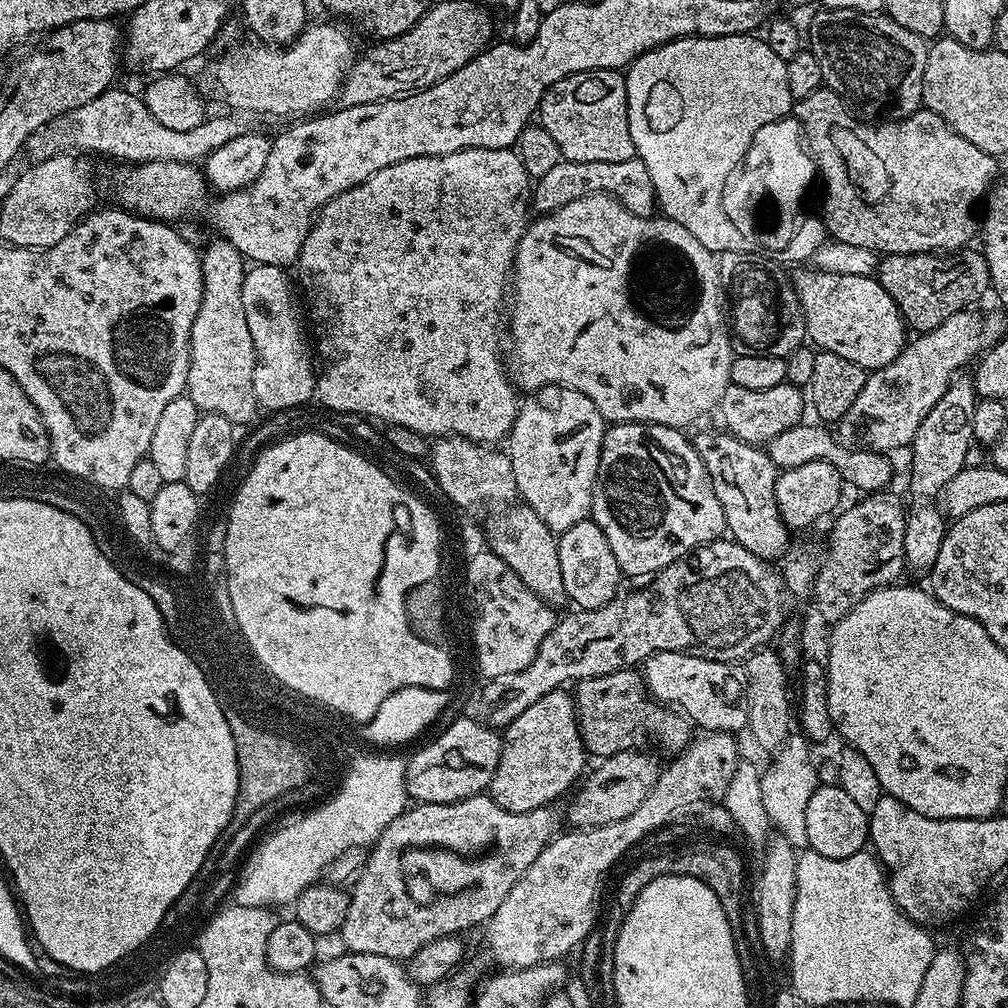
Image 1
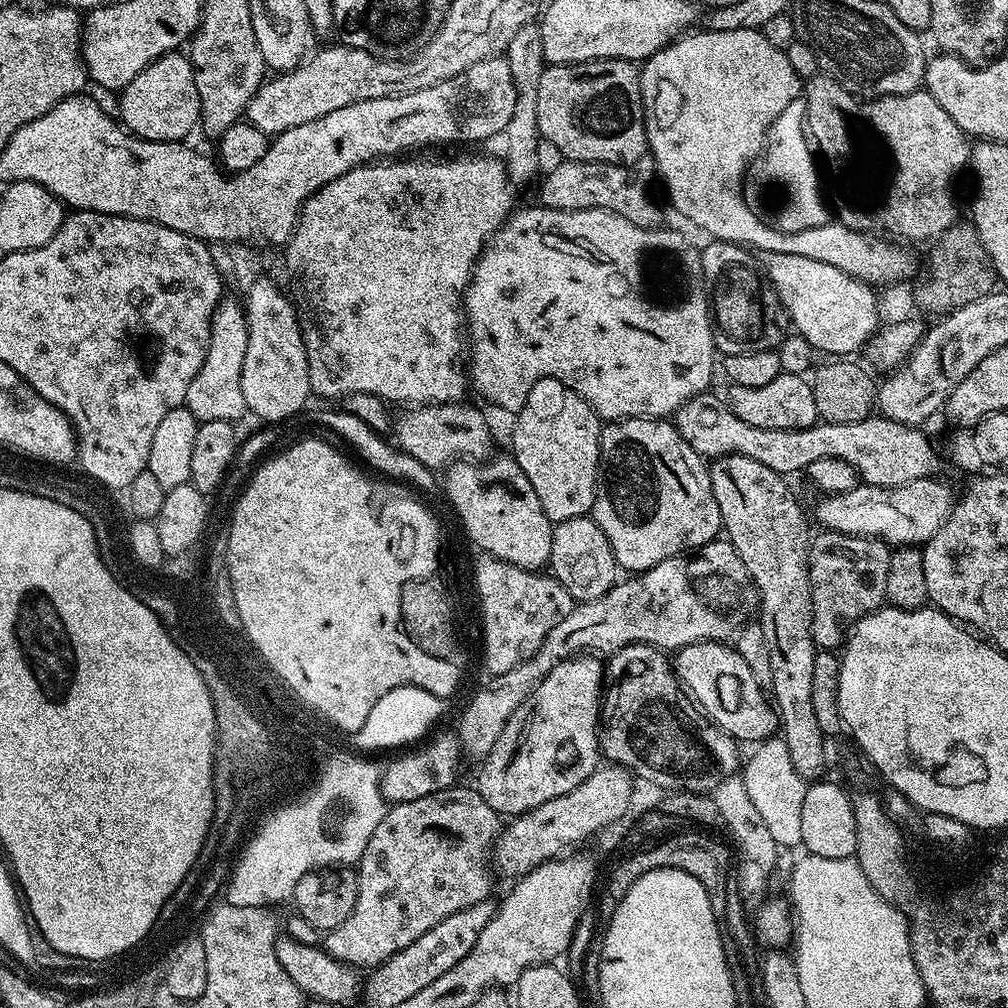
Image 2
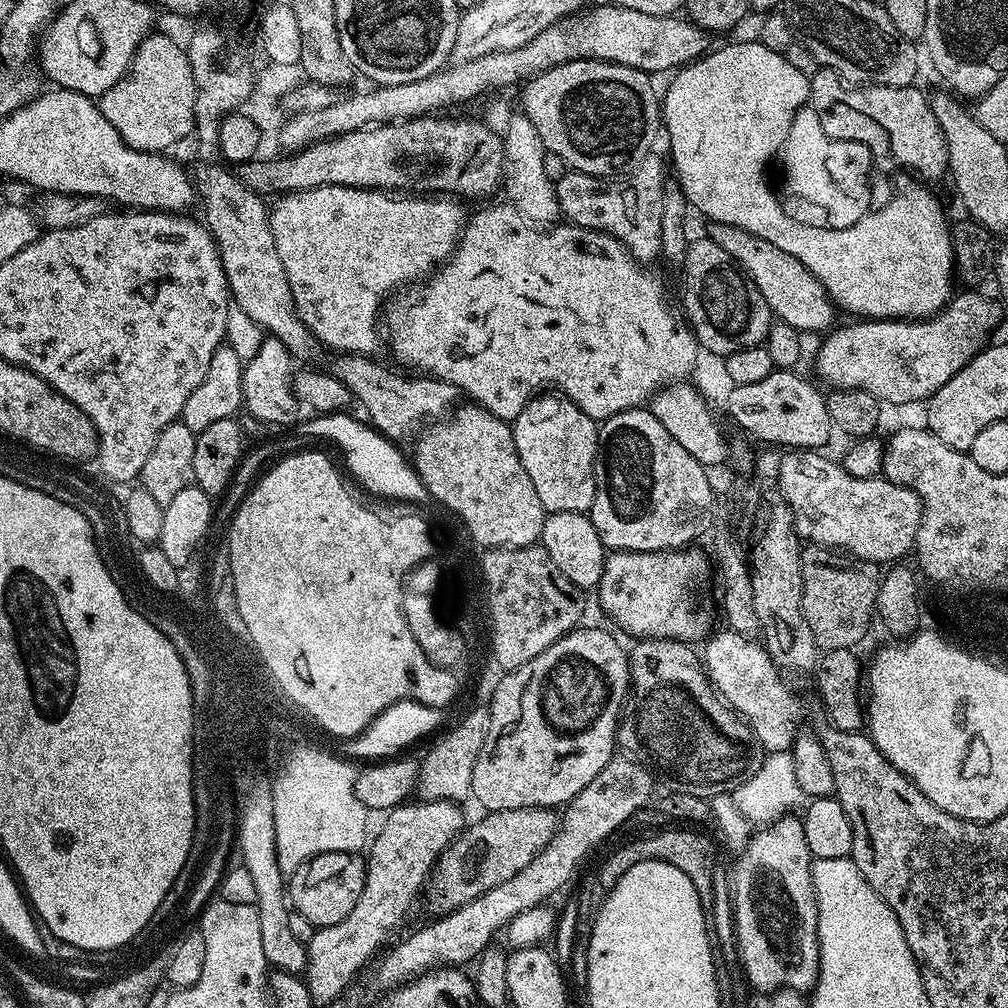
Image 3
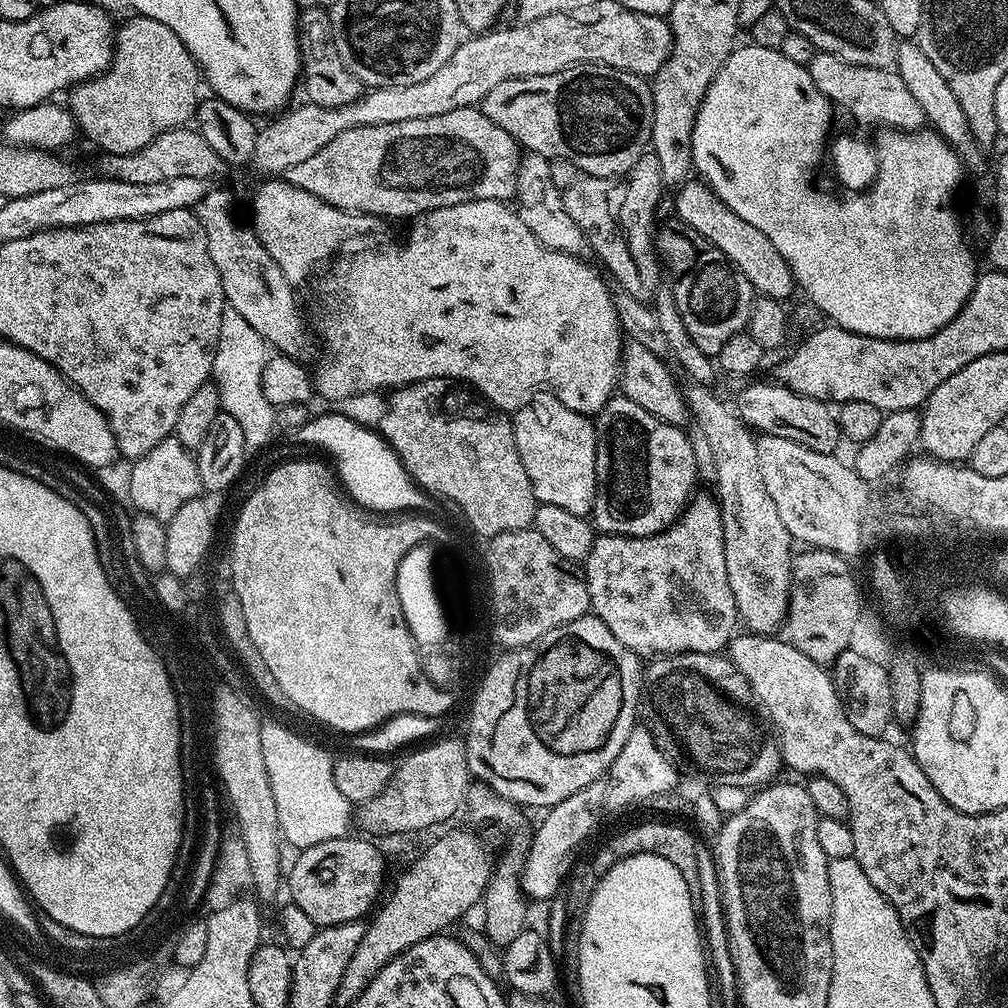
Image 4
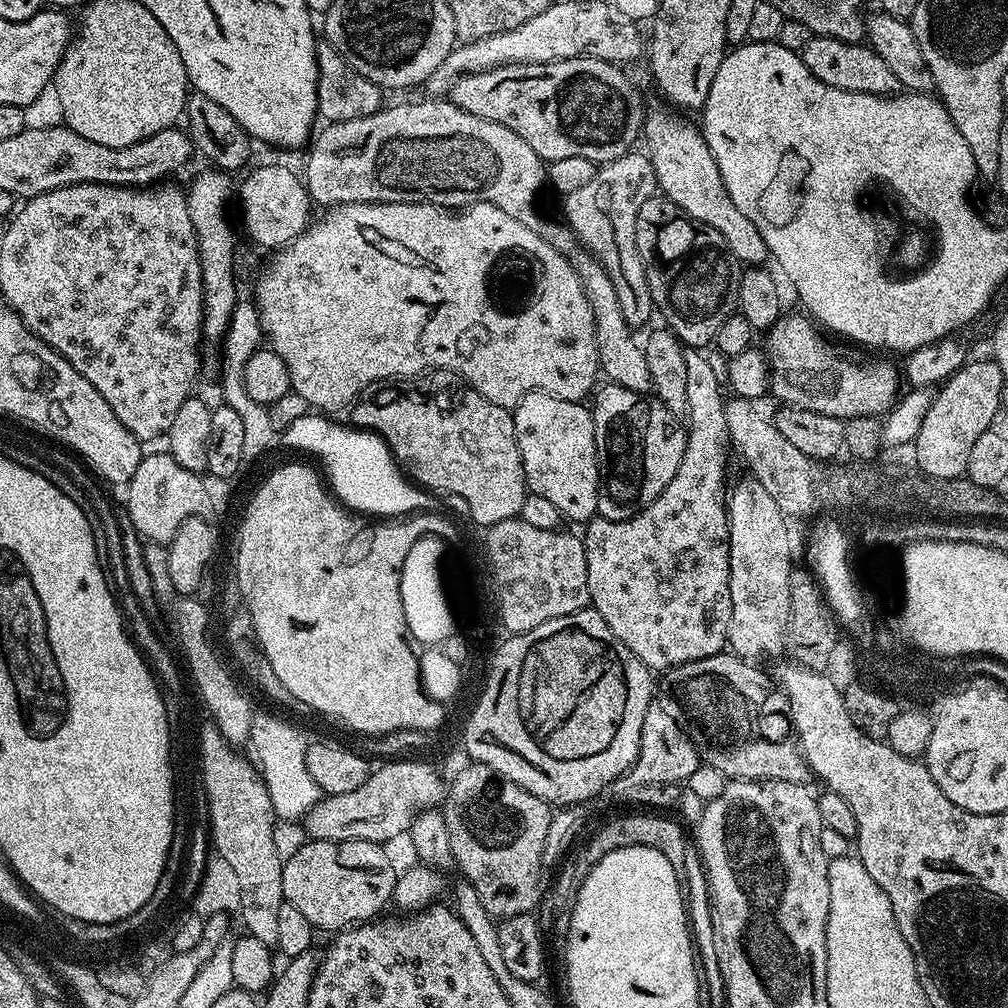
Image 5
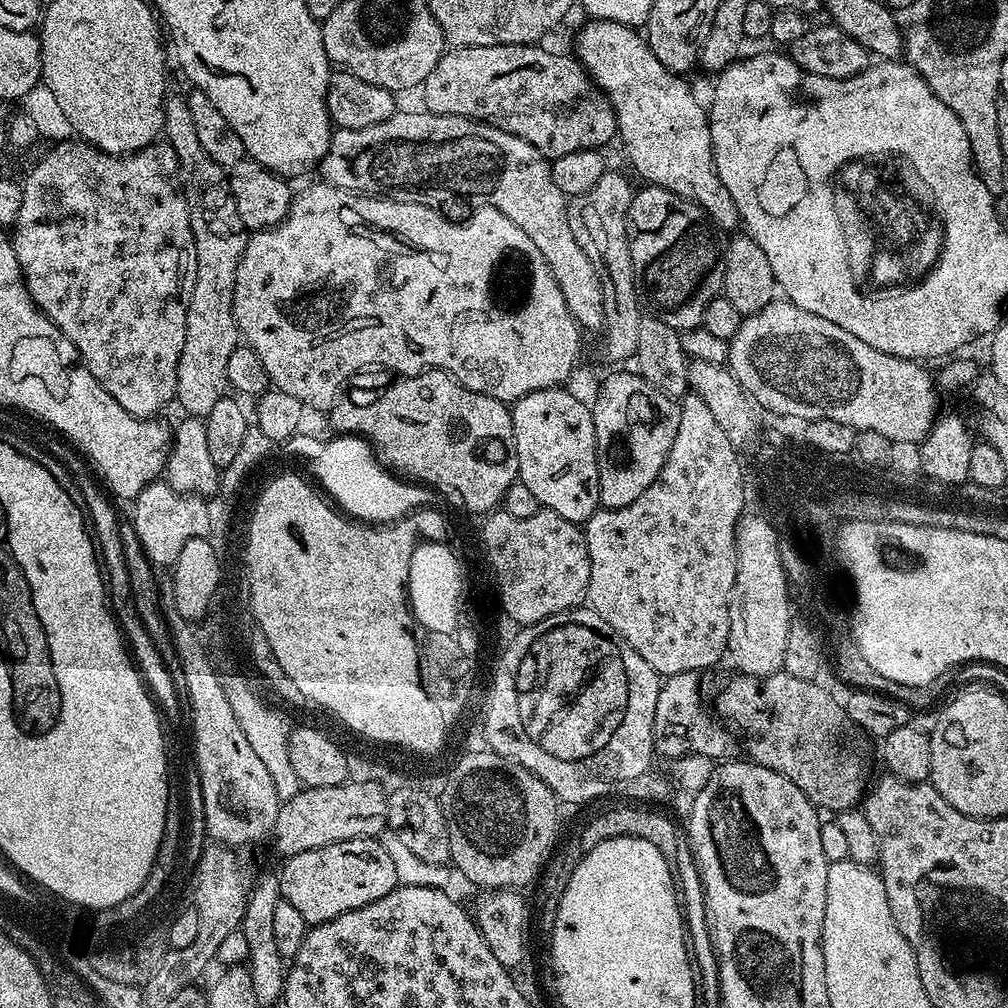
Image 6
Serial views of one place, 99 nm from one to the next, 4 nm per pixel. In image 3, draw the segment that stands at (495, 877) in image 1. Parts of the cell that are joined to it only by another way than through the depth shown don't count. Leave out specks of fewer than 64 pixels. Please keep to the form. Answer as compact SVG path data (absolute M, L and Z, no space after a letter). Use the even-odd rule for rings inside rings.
M421 799L420 804L412 803L405 802L399 808L391 809L381 819L385 820L381 822L380 829L377 832L375 829L366 848L366 882L362 898L358 898L354 910L350 910L350 914L342 918L342 922L316 929L314 938L310 938L306 946L308 949L306 983L312 995L313 1005L326 1006L349 991L348 983L367 966L368 959L403 926L404 919L411 914L412 907L416 904L416 895L420 891L422 893L425 891L436 861L466 827L464 809L457 801Z

